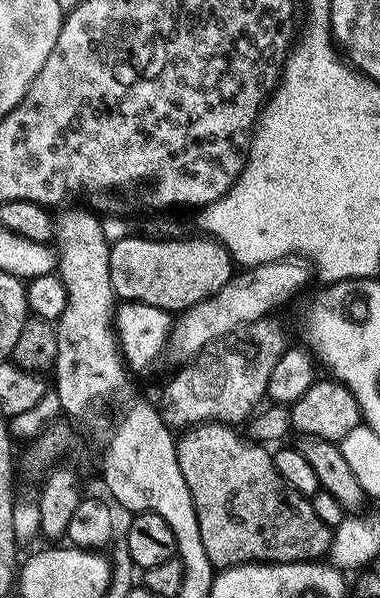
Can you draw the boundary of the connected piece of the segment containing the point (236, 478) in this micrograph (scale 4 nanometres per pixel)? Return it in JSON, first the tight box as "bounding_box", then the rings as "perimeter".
{"bounding_box":[177,424,332,569],"perimeter":[[[195,424],[183,431],[177,437],[178,462],[180,474],[184,476],[184,482],[192,494],[192,502],[196,506],[196,518],[200,522],[200,538],[204,538],[204,550],[208,550],[208,558],[213,562],[215,569],[234,568],[237,564],[299,564],[301,560],[321,561],[329,553],[330,541],[332,539],[331,525],[320,522],[316,518],[316,510],[313,503],[307,497],[298,493],[295,488],[288,488],[280,478],[274,466],[273,455],[259,443],[251,442],[244,438],[243,433],[237,427],[228,424]]]}

